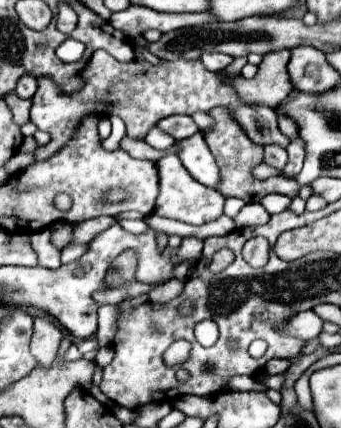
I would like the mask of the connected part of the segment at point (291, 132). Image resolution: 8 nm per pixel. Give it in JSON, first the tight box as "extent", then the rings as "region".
{"extent":[278,115,298,140],"region":[[[284,115],[279,116],[278,125],[281,132],[288,136],[291,140],[298,137],[297,125],[292,119],[290,119],[290,117],[286,117]]]}

